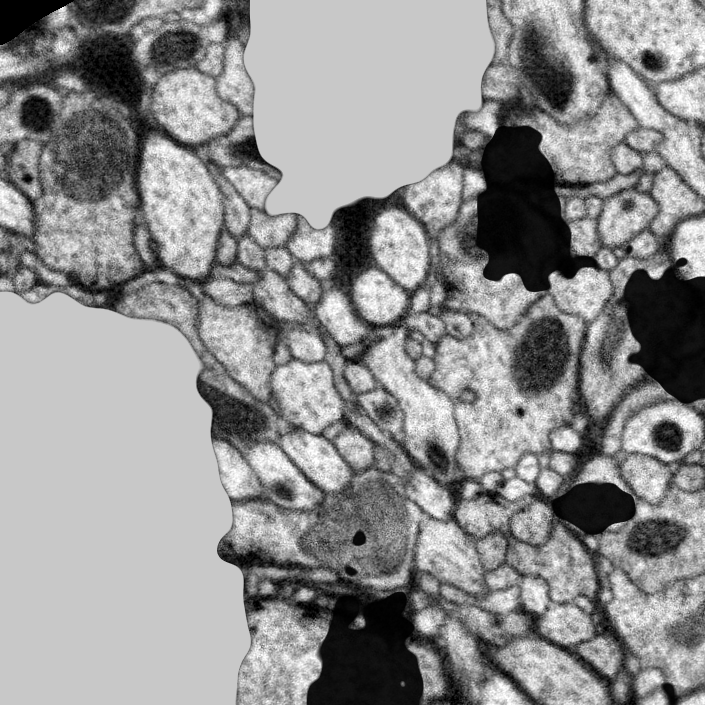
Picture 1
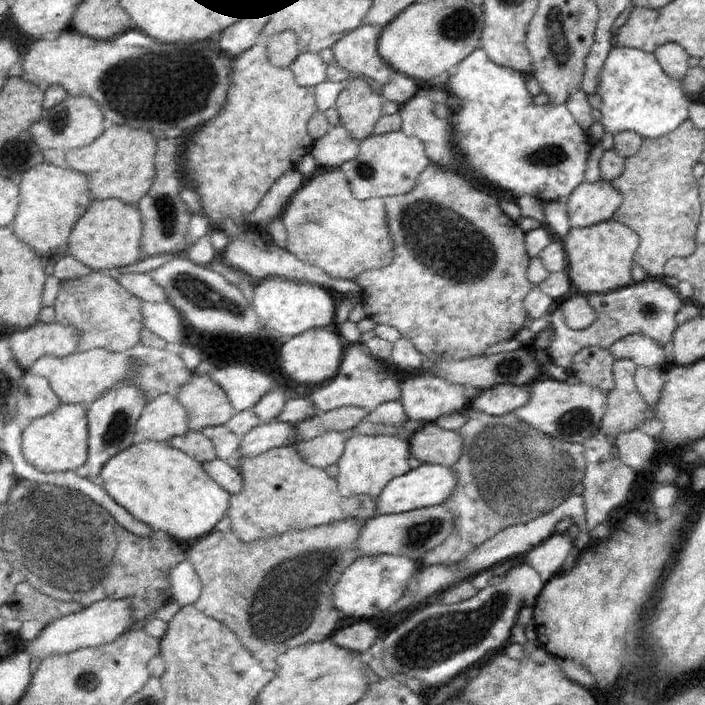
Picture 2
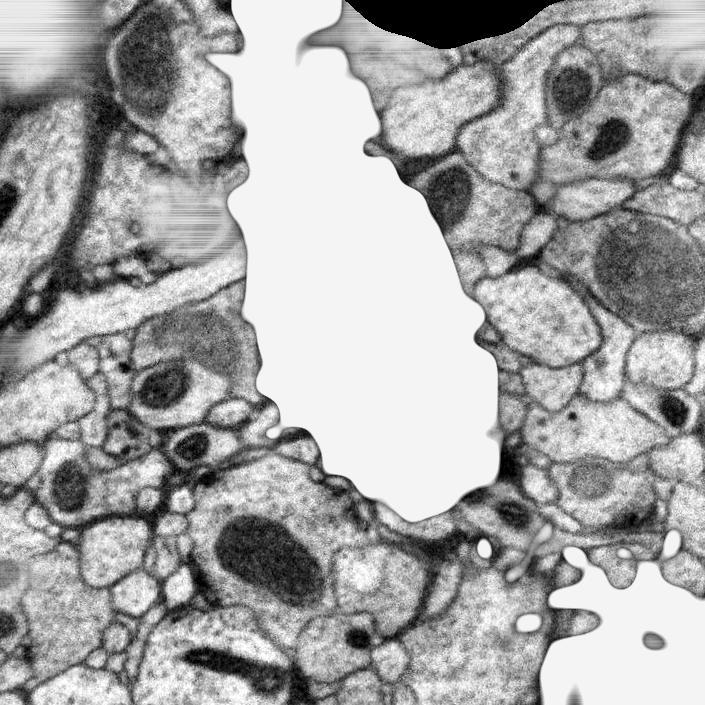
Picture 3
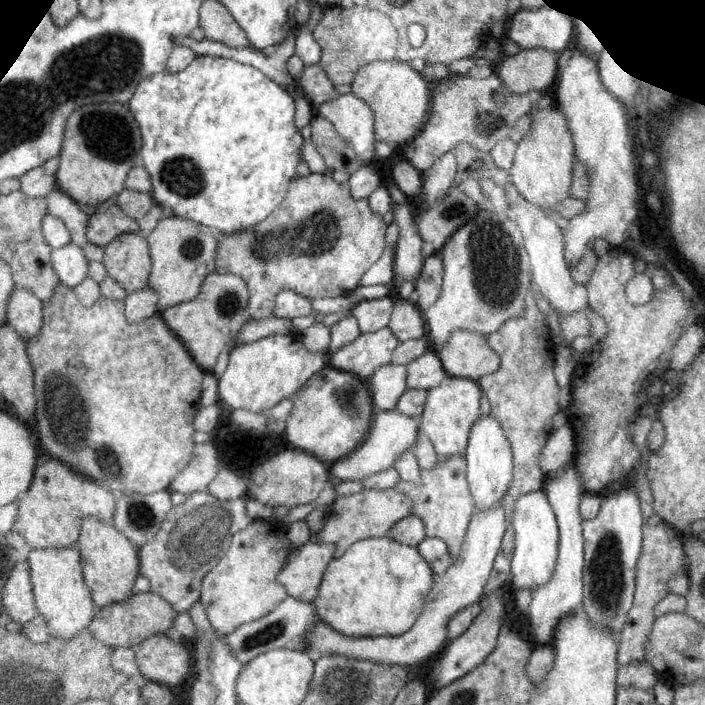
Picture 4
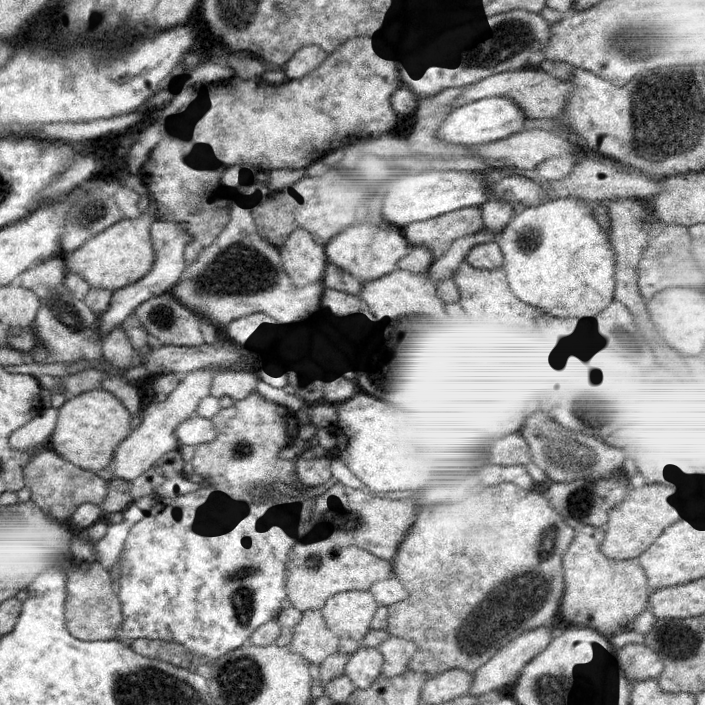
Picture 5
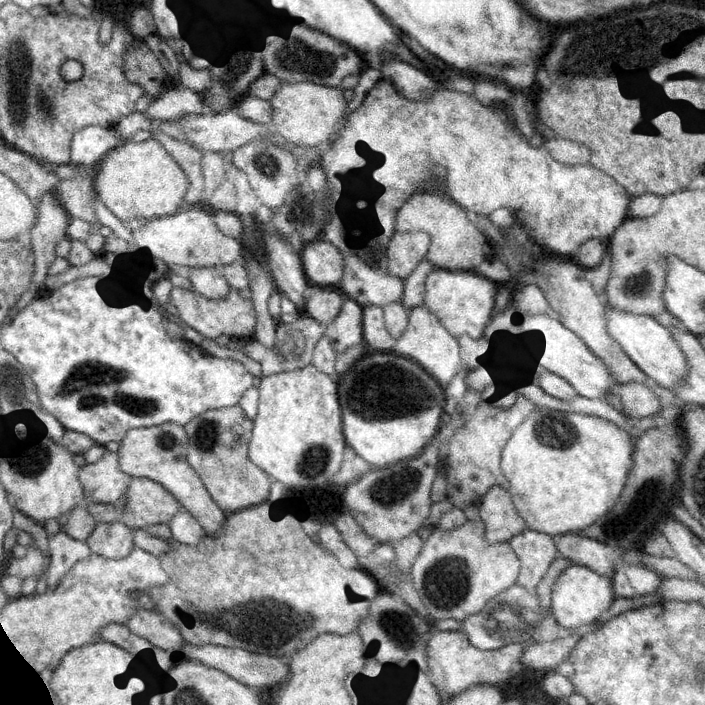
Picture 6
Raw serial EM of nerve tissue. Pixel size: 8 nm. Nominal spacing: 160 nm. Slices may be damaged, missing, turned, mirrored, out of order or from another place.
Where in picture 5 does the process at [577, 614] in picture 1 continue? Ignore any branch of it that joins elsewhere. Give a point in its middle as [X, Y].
[16, 306]

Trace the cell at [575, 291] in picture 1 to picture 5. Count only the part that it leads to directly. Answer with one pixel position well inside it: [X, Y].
[320, 571]

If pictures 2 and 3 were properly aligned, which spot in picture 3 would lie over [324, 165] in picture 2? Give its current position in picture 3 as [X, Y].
[389, 648]

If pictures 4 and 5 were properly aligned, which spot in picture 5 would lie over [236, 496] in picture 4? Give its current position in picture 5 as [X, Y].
[517, 433]

